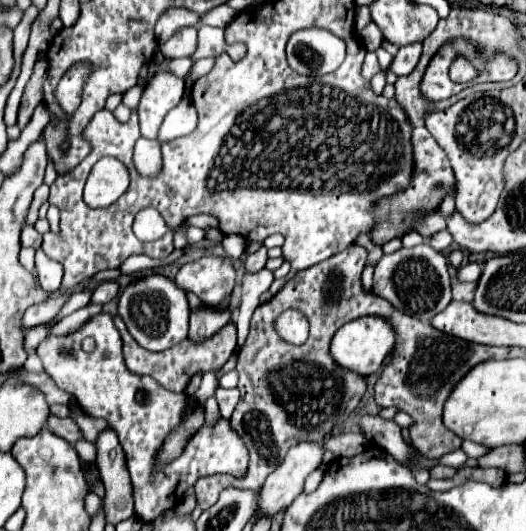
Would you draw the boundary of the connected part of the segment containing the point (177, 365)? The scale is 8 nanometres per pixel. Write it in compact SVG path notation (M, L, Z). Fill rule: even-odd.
M114 317L114 323L116 323L116 327L120 331L120 337L122 337L126 367L130 367L130 371L134 371L138 375L154 377L162 387L166 387L168 391L174 391L174 393L182 393L188 387L192 375L196 375L198 371L216 371L216 369L220 369L228 361L232 351L236 349L236 327L234 327L234 323L224 325L212 339L206 339L206 343L190 343L186 339L178 347L170 347L162 353L152 353L152 351L146 351L142 347L138 347L138 343L132 339L132 335L128 333L128 329L126 329L126 325L120 317Z

